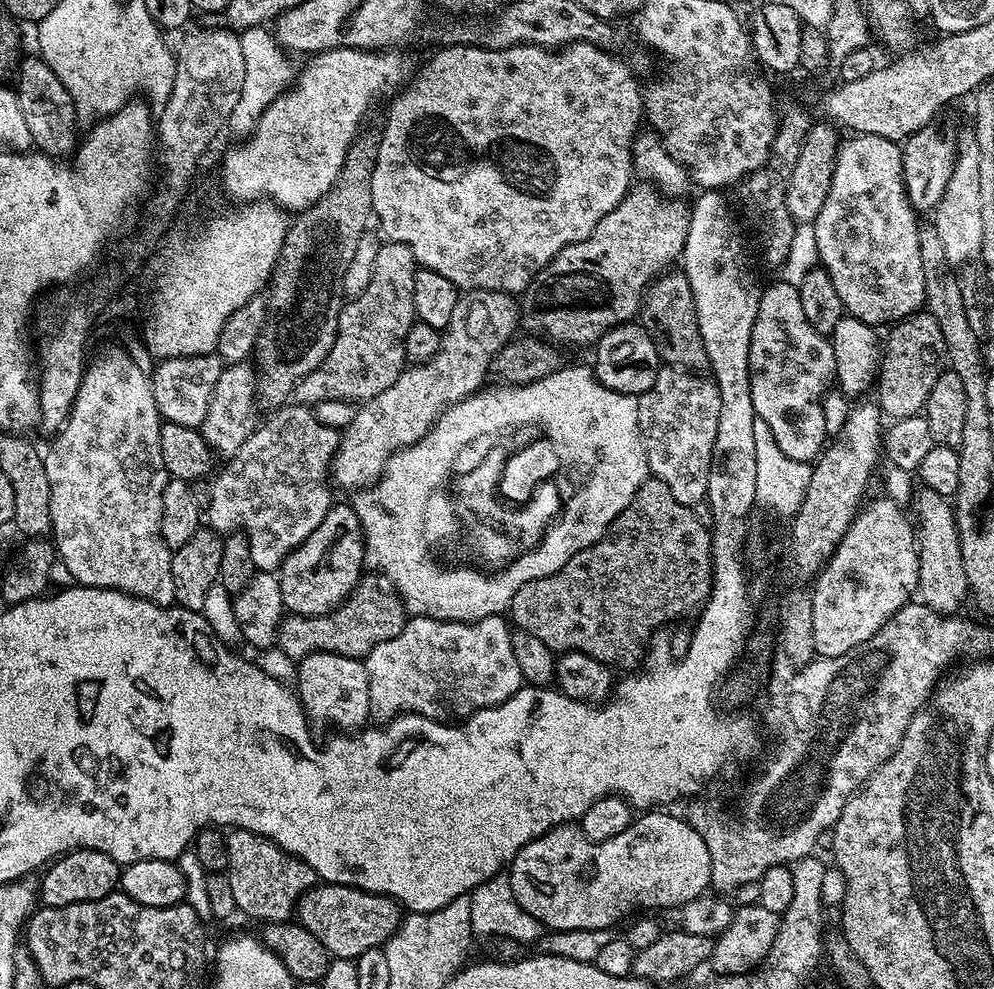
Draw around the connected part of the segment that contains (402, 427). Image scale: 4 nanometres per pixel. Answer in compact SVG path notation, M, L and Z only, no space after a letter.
M481 288L465 291L454 306L454 315L450 318L448 327L443 329L438 354L434 354L434 358L430 358L425 364L405 367L394 386L386 386L382 394L363 401L357 407L354 422L350 422L350 426L343 429L340 448L332 460L330 476L335 487L352 488L351 490L371 488L383 476L384 467L395 452L418 443L443 412L447 412L453 404L468 399L472 393L480 391L487 381L484 379L489 379L492 359L498 354L498 350L502 350L502 346L506 346L509 340L513 339L515 332L512 331L518 328L521 316L517 301L509 293L487 292Z

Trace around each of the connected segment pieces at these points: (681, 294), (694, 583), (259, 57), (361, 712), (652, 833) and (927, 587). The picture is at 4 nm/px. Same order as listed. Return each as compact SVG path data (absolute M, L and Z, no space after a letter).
M665 271L649 284L648 291L644 293L642 324L651 333L657 352L665 365L685 370L708 368L708 355L702 342L702 330L698 326L694 294L683 271Z
M655 478L645 480L634 494L632 501L626 506L626 510L622 510L622 514L618 514L618 518L608 527L603 538L591 544L586 550L578 550L578 554L574 554L574 558L570 558L570 562L566 562L562 570L558 570L552 576L538 578L534 582L526 582L526 586L522 586L518 594L514 594L510 609L511 623L516 628L534 634L534 638L539 638L546 647L552 649L553 653L581 652L616 670L619 668L635 669L645 659L646 645L654 636L652 628L660 628L663 624L670 623L671 620L680 620L683 616L690 615L691 612L699 613L704 603L708 601L708 595L712 593L712 534L709 525L705 521L703 524L692 512L695 511L689 505L678 502L674 494L670 494L670 486L666 486L666 482Z
M267 27L245 28L239 33L242 44L243 65L246 68L242 83L242 92L235 103L233 113L227 122L227 131L232 131L236 138L247 138L256 130L264 109L272 104L289 87L294 78L294 68L288 62L289 55L285 52L275 36Z
M311 652L295 665L296 684L294 691L300 698L304 715L313 725L325 724L344 734L355 734L369 723L370 678L364 660L346 658L346 654L333 652Z
M645 811L643 814L637 815L635 819L633 819L632 825L626 830L622 830L622 834L614 834L614 838L610 838L606 842L594 842L590 838L586 838L584 831L575 823L565 822L559 824L558 827L552 828L546 834L542 834L538 839L531 840L531 842L512 859L507 877L509 882L512 883L514 898L520 903L522 910L526 910L526 914L530 914L535 920L539 920L545 929L555 930L557 932L598 930L599 928L611 929L613 927L612 924L618 923L623 916L629 915L628 917L631 917L641 910L652 910L648 908L675 908L676 910L692 899L699 898L709 891L712 882L712 875L710 874L710 850L706 850L706 842L702 842L702 834L698 834L698 830L694 830L694 826L691 822L685 819L685 817L683 820L680 816L671 816L668 812L671 811Z
M921 487L915 493L917 516L914 516L914 531L920 553L920 583L918 596L923 603L942 616L951 617L960 608L970 593L966 582L966 570L962 566L962 550L958 542L956 514L949 497L934 494L934 490Z

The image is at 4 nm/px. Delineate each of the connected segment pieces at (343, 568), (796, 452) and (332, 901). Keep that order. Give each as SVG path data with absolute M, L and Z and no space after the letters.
M333 503L326 518L318 522L318 530L314 530L314 534L310 534L310 538L301 542L279 566L278 575L285 609L298 616L321 616L331 612L333 608L343 604L344 599L360 583L362 579L360 568L364 567L364 531L358 522L358 514L354 514L351 503Z
M783 278L777 279L777 284L765 287L760 293L758 318L754 318L754 330L750 338L750 394L754 398L758 419L770 426L770 434L774 434L778 450L782 450L786 458L812 462L825 447L829 437L824 417L824 394L829 391L835 374L836 359L831 339L810 326L802 310L799 287L786 283Z
M320 882L309 889L296 903L295 919L318 942L322 942L329 957L355 961L366 950L381 947L400 929L401 905L379 892L363 892L345 884Z

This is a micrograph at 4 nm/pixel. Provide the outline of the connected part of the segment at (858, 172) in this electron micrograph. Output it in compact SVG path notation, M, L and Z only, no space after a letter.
M856 134L851 138L853 140L845 139L836 149L830 190L814 221L816 255L819 263L830 274L830 282L834 282L834 290L838 290L838 298L842 298L847 315L873 326L888 326L925 307L926 278L922 270L920 249L922 224L916 221L918 213L908 201L901 145L881 136Z

